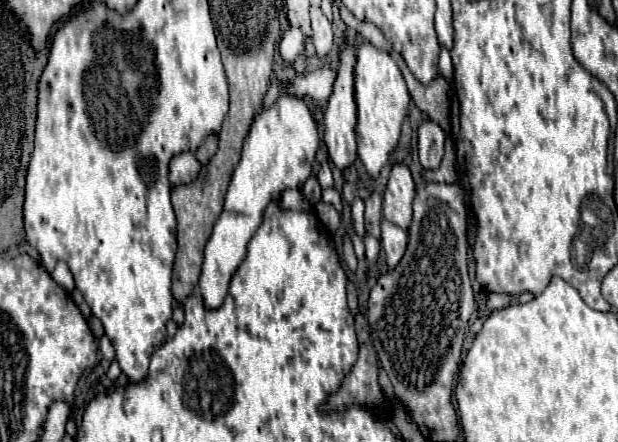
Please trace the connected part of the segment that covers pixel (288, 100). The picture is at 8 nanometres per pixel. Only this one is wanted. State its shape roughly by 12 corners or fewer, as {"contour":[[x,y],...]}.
{"contour":[[307,100],[255,118],[205,246],[199,292],[225,302],[265,206],[311,174]]}

